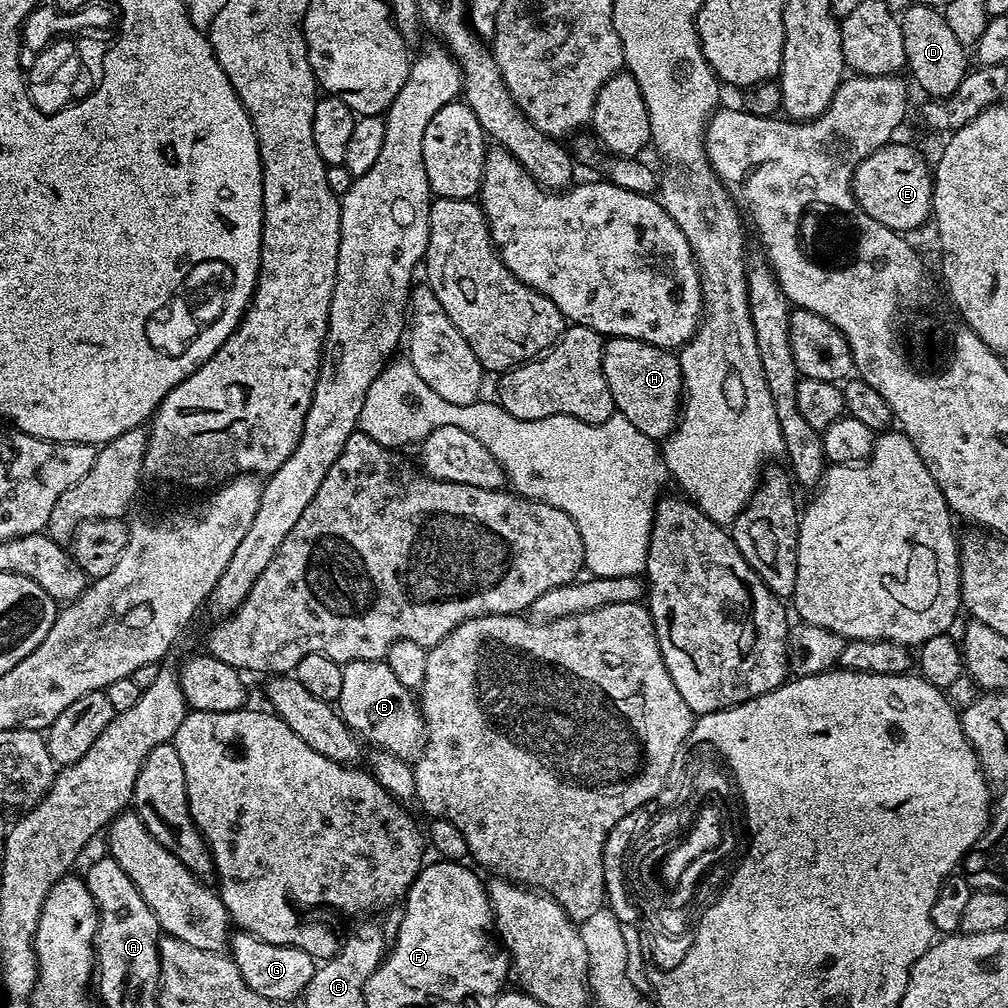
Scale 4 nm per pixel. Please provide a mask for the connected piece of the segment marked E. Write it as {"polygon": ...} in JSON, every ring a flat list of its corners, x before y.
{"polygon":[[889,142,870,158,856,167,852,176,852,192,856,203,863,212,870,214,874,222,882,222,891,232,912,234,915,228,929,223,932,216,932,177,930,164,927,164,908,144]]}

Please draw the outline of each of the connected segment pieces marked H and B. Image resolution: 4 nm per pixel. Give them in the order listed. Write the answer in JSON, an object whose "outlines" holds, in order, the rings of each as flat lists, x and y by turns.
{"outlines":[[[614,336,605,343,602,370,616,404,616,412,638,426,638,430,642,430,642,434,651,440,667,440,682,416,684,379,679,355,645,340]],[[355,660,343,665,338,711,357,736,398,758,415,761,424,749,426,725,417,697,398,682,394,670,384,660]]]}

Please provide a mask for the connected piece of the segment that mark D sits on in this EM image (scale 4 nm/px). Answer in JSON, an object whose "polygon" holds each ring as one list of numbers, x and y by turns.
{"polygon":[[912,4,905,10,904,16,899,17,902,38,904,39,904,59,906,61,907,71,912,71,912,76,916,79,916,84,920,88,928,91,929,97,948,96,954,89,960,85,962,78,970,70,970,56,966,53,966,46,958,42,954,35,954,30,946,24,946,18,939,7,931,8,928,4]]}

